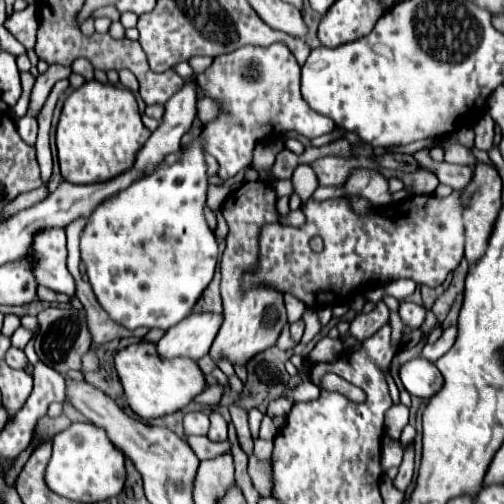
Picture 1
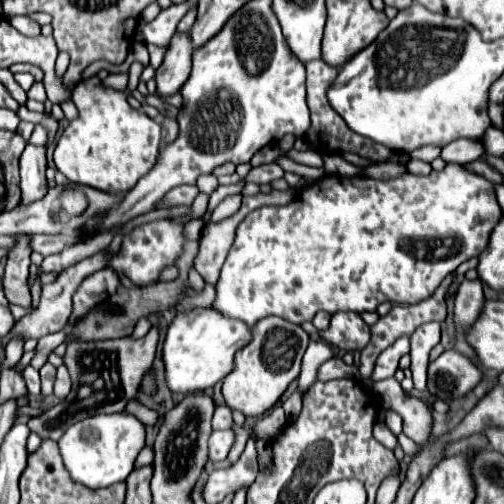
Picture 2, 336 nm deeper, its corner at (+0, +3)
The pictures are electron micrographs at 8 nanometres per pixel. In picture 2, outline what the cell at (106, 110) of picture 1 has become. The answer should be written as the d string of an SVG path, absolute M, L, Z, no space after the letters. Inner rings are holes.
M89 78L89 80L81 80L75 90L73 90L73 98L71 98L79 110L79 118L69 122L69 126L65 128L61 140L57 142L53 160L59 172L63 172L67 176L69 182L73 184L85 184L85 186L93 186L97 190L105 190L109 194L117 194L117 192L129 192L137 180L141 176L145 176L157 160L157 152L161 146L161 124L157 124L155 120L151 120L147 114L143 114L141 110L135 110L129 106L127 102L127 92L125 90L115 90L115 88L105 88L101 86L99 78Z

